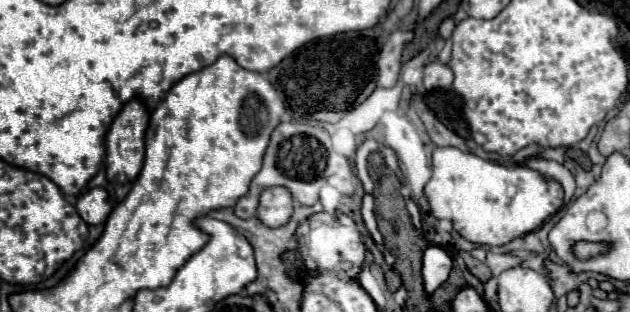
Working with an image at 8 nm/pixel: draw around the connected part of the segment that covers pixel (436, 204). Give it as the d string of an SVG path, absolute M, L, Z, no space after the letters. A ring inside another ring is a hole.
M454 146L434 150L432 178L424 194L436 218L448 218L466 240L490 246L506 244L540 228L564 204L562 186L538 170L526 165L498 164Z

